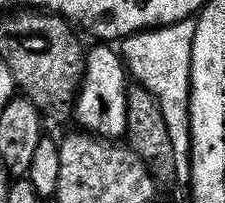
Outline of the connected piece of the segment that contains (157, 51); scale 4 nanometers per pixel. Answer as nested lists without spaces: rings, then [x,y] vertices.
[[[185,19],[174,23],[171,27],[159,27],[130,36],[120,43],[120,54],[129,78],[137,86],[143,87],[156,97],[160,109],[164,113],[164,121],[168,121],[168,134],[172,136],[172,149],[176,149],[178,158],[177,182],[183,185],[190,182],[190,78],[192,77],[192,45],[196,41],[196,22]]]

